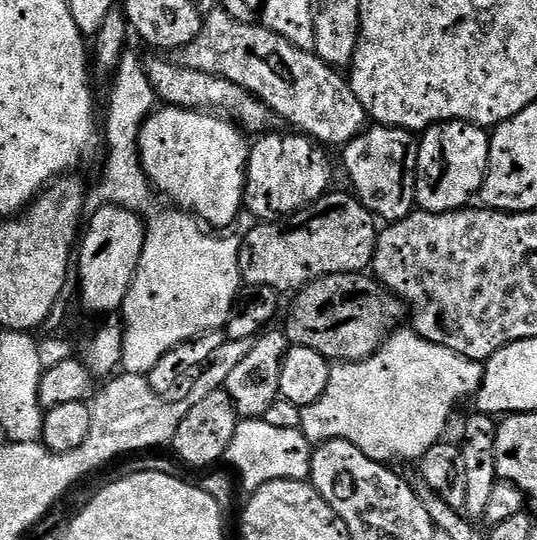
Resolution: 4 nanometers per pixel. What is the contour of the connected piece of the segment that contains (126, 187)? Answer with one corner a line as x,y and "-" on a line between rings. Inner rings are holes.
133,50
127,51
116,69
114,90
110,94
110,109
106,112
104,144
106,140
106,173
102,176
102,188
111,205
126,208
129,212
146,214
156,197
155,189
142,169
142,156
138,152
138,139
142,124
155,111
156,97
152,82
148,82
146,65

